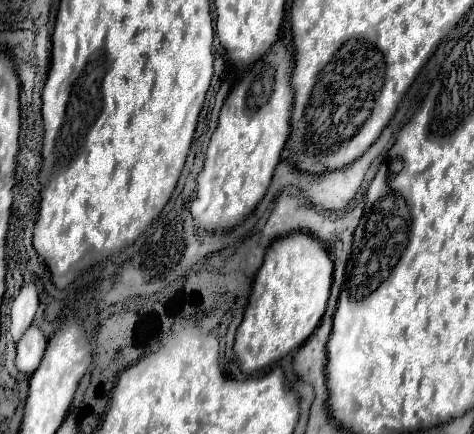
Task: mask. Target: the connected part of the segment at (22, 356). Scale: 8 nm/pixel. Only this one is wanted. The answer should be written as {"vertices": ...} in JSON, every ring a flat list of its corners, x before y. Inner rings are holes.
{"vertices":[[32,325,16,345,18,371,30,377,38,369,38,365,44,357,46,345,48,345,48,339,42,335,42,331,36,325]]}

